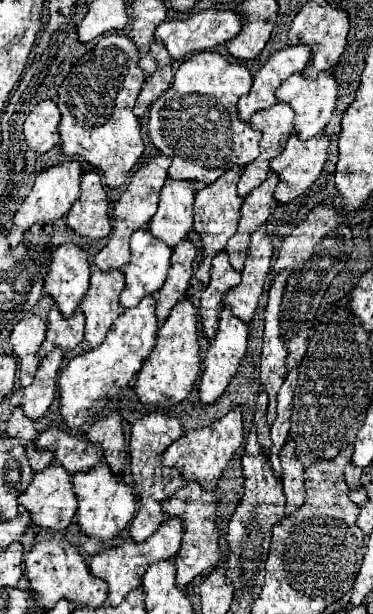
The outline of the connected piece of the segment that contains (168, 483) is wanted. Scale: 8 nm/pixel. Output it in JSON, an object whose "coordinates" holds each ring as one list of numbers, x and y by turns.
{"coordinates":[[150,413,144,415,142,419,138,419,132,425,132,435,130,435,130,471,134,477,134,491,138,495,138,513,132,519,130,525,130,537,136,543,146,541,164,521,164,513,160,509,162,501,172,497,182,485,184,479,180,477,178,469,168,469,162,465,160,457,162,453,176,441,182,437,182,427,180,421,176,417,168,417,162,413]]}

